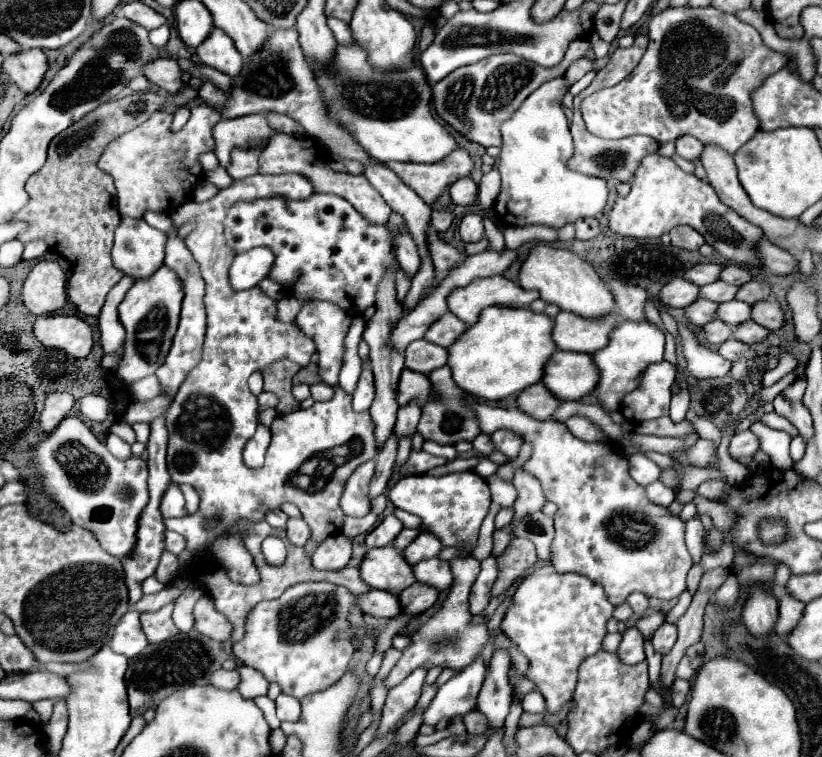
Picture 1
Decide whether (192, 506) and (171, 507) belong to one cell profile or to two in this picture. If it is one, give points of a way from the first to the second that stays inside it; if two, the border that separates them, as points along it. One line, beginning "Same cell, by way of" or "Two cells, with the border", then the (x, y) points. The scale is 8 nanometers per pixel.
Two cells, with the border (179, 484), (180, 491), (184, 496), (185, 506), (186, 509), (189, 511), (189, 514)

